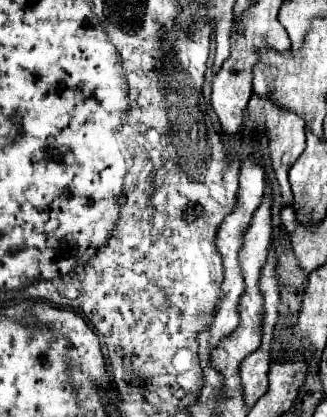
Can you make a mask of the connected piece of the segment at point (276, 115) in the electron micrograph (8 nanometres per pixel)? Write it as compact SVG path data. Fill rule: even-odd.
M252 96L248 102L248 110L244 113L244 126L243 129L251 131L254 129L255 124L258 128L264 128L264 134L268 138L268 152L270 152L270 160L272 160L272 170L276 174L276 180L280 184L280 192L282 192L282 204L290 206L292 204L292 190L290 190L290 182L288 182L288 170L290 166L298 160L298 156L302 154L302 150L306 148L306 134L304 134L304 122L302 118L294 116L292 112L284 112L280 110L276 104L272 104L268 98L258 98ZM250 118L254 120L250 120Z

